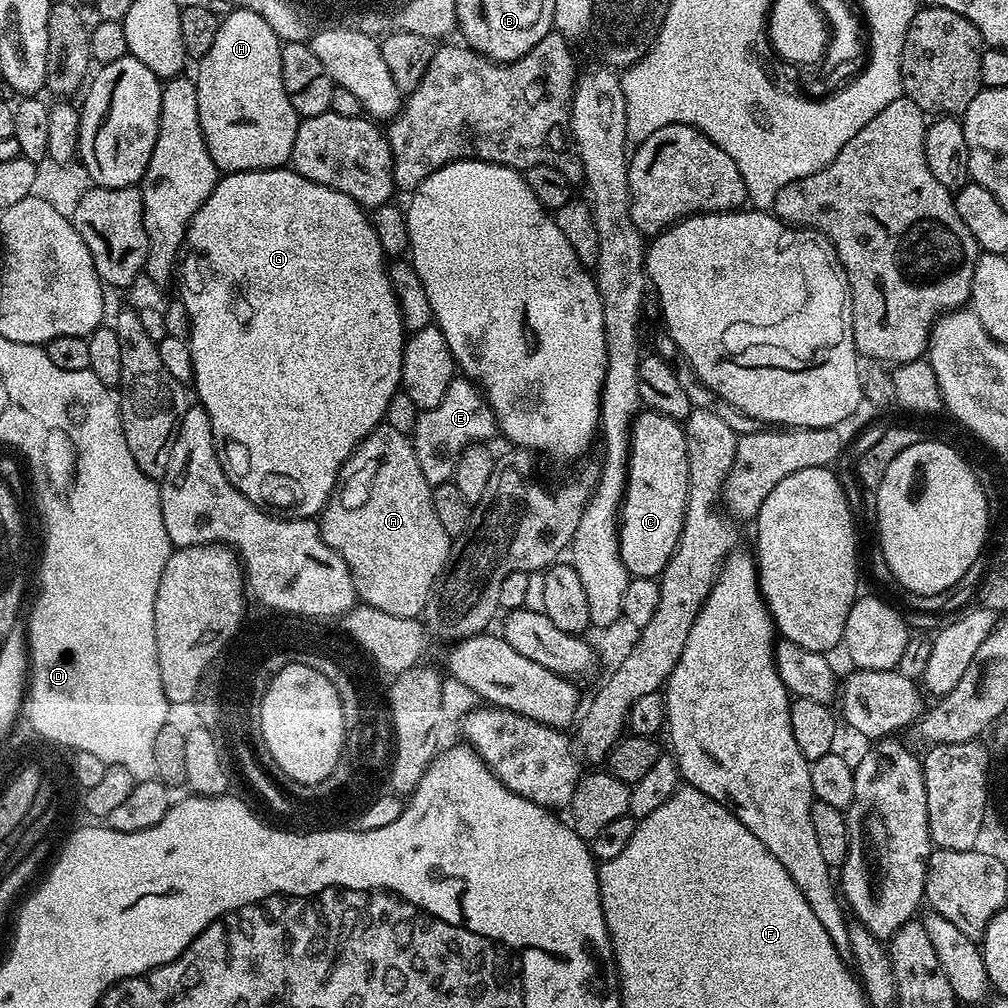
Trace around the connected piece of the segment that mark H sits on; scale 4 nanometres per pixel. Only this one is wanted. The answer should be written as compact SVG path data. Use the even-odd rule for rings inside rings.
M237 7L230 12L228 17L225 15L221 19L214 46L210 46L210 50L198 61L197 68L200 69L194 73L198 90L198 118L206 150L210 150L210 158L214 158L217 169L224 174L283 168L292 159L294 134L298 134L301 117L296 115L294 106L290 106L290 98L282 82L282 41L271 30L270 23L261 15L254 14L254 10Z

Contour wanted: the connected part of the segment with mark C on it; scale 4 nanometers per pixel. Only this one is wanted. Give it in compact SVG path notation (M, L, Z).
M644 410L633 419L628 485L618 513L620 557L629 577L659 577L680 541L688 501L688 455L681 421Z

